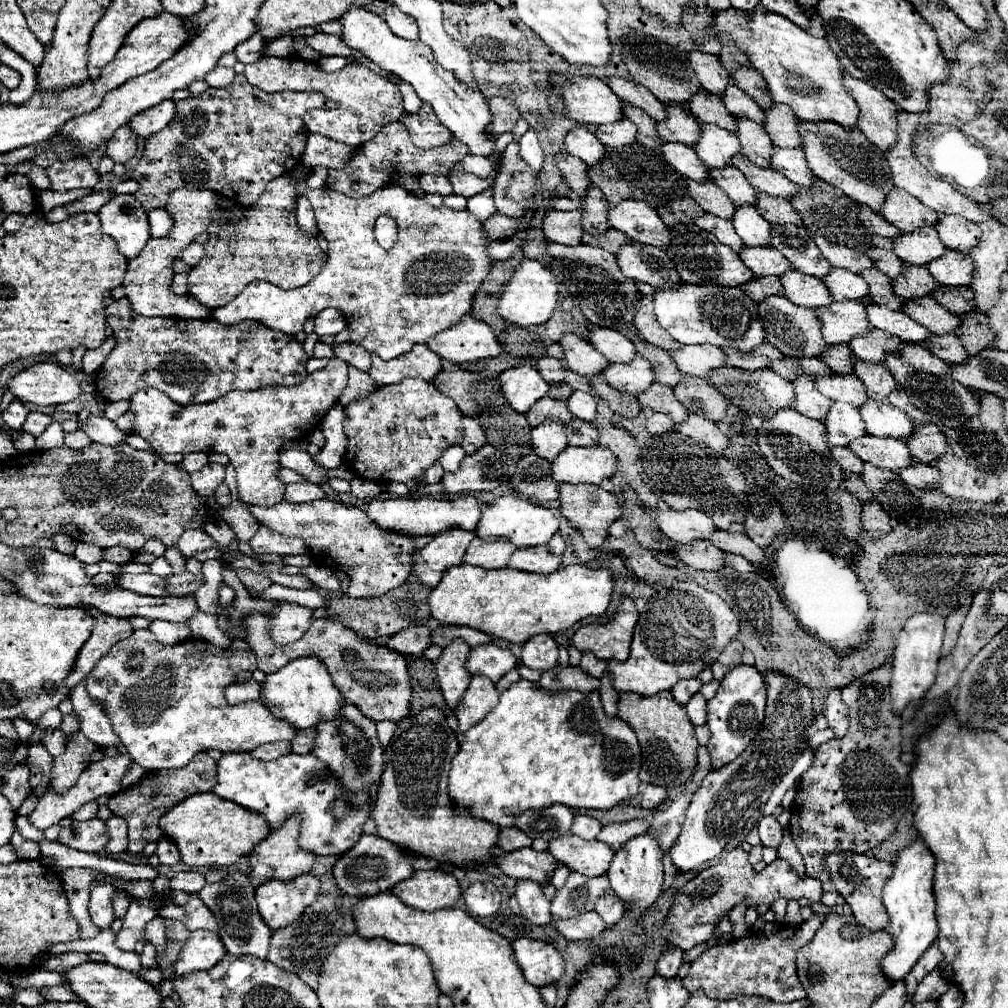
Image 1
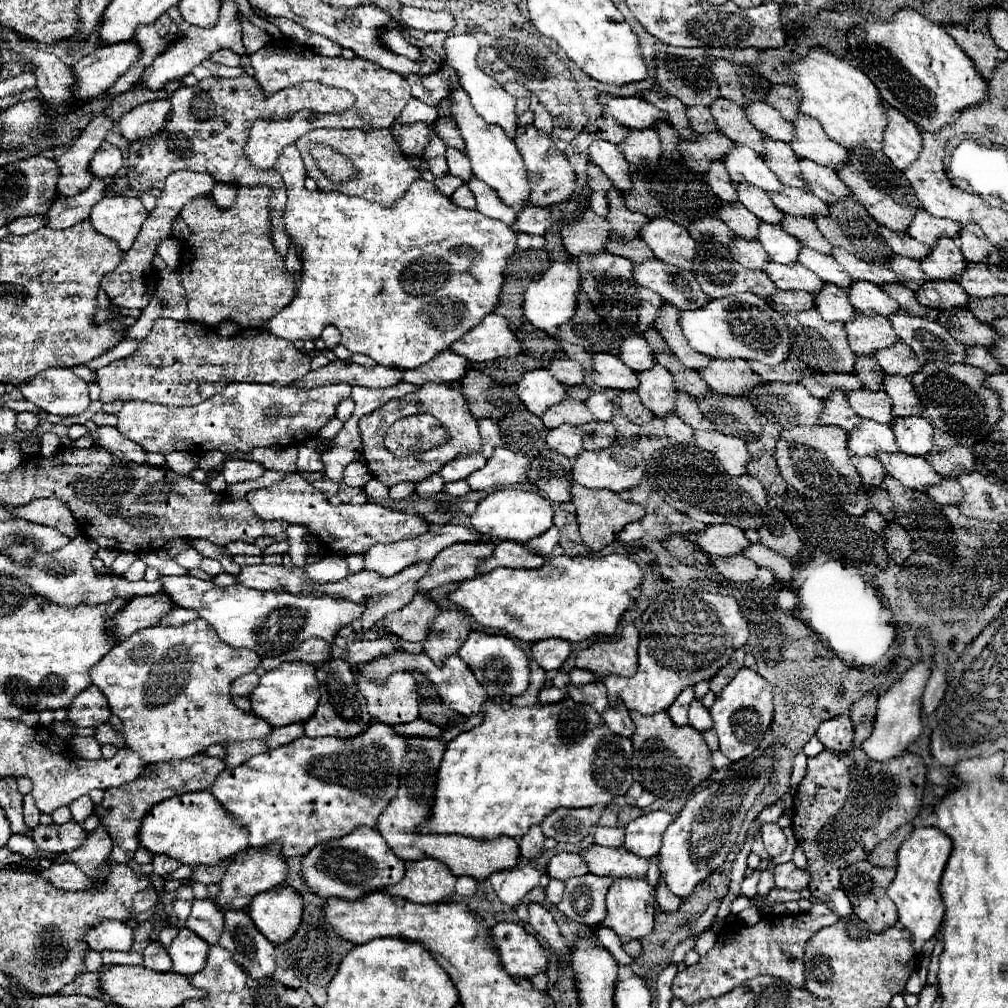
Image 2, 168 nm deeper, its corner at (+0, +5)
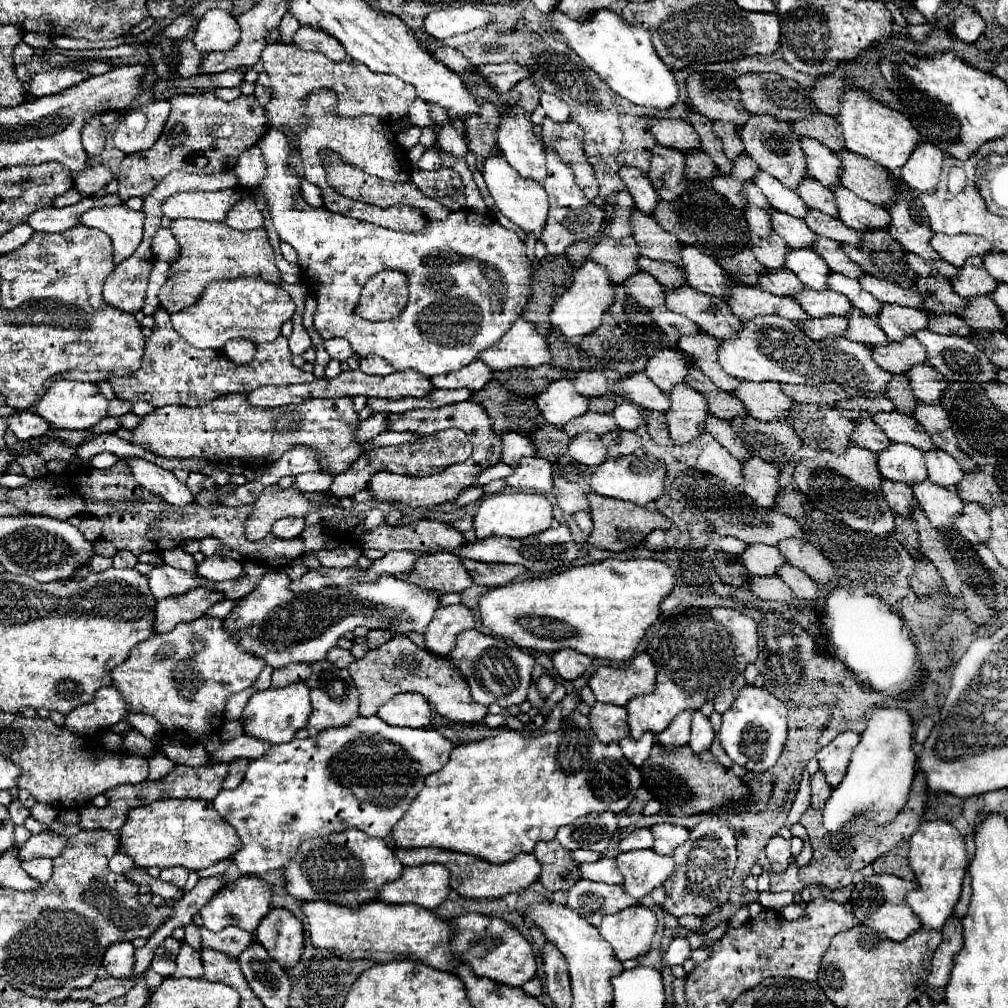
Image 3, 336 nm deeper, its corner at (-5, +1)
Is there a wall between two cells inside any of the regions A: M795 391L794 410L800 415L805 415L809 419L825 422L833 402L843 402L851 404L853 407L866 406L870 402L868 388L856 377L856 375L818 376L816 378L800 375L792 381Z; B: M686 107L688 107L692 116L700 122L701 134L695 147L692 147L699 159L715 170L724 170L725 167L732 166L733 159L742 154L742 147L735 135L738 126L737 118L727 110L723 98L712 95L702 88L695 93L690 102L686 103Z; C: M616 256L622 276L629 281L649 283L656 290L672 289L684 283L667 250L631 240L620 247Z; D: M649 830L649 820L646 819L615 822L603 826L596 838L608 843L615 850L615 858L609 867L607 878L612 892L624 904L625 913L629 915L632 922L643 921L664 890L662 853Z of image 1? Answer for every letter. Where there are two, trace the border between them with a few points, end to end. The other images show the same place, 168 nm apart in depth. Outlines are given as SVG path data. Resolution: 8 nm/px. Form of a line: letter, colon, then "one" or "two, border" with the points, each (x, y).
A: two, border (815, 378), (816, 387), (833, 401)
B: two, border (700, 123), (708, 122), (734, 132)
C: one
D: two, border (648, 831), (638, 837), (631, 838), (615, 852)

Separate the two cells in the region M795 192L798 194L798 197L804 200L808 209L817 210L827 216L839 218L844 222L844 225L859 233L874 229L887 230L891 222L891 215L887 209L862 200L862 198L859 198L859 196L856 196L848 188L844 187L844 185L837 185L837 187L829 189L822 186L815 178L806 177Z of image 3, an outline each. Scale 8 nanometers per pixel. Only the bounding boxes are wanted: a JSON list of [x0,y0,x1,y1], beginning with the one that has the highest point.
[[796,177,839,218],[832,185,891,233]]

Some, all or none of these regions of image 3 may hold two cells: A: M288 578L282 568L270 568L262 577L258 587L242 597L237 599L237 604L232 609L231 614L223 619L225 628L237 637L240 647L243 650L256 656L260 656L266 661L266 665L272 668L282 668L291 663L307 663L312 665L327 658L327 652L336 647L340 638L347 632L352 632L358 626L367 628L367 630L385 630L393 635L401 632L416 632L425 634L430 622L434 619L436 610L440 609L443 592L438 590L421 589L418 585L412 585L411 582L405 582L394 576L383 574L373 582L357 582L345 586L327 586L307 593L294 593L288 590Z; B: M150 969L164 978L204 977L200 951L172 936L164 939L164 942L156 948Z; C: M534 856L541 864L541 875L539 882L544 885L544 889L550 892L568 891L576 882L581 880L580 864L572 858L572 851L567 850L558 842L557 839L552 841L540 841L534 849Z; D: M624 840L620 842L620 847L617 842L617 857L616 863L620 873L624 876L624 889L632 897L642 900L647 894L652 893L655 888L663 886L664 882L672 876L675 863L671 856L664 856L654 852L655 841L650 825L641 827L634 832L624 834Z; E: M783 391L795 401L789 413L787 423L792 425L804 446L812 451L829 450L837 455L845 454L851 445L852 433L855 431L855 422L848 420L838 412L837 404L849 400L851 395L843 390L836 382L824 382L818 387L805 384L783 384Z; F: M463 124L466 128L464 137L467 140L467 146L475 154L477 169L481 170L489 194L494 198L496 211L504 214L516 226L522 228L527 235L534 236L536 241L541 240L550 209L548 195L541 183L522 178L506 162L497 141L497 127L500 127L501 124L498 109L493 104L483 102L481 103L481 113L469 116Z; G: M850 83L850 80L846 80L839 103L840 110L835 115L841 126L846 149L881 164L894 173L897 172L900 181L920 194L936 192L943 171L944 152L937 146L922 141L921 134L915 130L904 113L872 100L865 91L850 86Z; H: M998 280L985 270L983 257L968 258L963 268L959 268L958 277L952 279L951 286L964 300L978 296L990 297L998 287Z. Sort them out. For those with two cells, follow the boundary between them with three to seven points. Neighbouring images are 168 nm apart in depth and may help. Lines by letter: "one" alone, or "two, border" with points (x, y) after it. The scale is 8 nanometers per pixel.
A: one
B: two, border (183, 942), (176, 954), (175, 970), (171, 976)
C: one
D: two, border (652, 849), (641, 848), (618, 851)
E: two, border (795, 403), (811, 403), (817, 406), (834, 407), (836, 409)
F: two, border (501, 153), (495, 152), (489, 156), (483, 162), (482, 169)
G: two, border (922, 142), (909, 154), (897, 172)
H: one

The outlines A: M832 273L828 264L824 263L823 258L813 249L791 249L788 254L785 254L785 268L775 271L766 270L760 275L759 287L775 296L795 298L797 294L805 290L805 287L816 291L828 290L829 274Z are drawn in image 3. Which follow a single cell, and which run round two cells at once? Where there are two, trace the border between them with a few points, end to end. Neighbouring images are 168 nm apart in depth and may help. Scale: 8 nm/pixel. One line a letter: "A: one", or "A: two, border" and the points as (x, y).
A: two, border (785, 267), (796, 276), (805, 286)

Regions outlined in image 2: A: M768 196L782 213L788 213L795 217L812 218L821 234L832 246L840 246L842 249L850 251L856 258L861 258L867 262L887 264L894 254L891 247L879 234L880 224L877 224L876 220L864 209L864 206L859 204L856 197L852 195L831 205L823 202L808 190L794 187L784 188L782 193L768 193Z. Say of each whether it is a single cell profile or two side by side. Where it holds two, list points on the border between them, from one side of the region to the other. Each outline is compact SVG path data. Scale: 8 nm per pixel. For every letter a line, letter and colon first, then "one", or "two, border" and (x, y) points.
A: two, border (828, 205), (827, 210), (829, 212), (827, 214), (819, 213), (811, 217)

